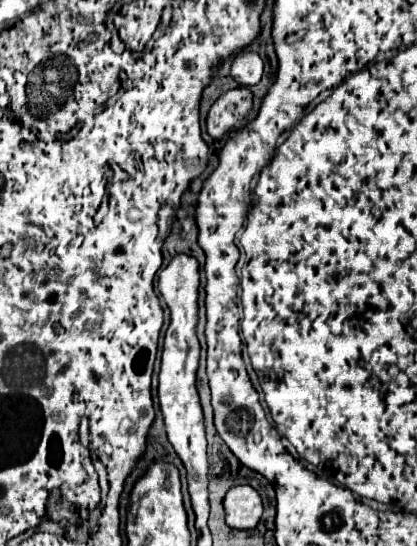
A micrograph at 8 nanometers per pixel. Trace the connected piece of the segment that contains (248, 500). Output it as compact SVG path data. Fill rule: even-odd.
M247 484L229 488L223 506L227 514L227 524L237 530L255 528L263 514L263 502L259 492Z

